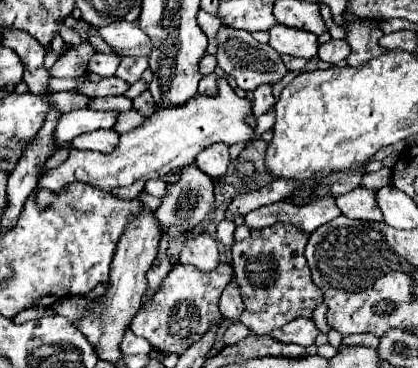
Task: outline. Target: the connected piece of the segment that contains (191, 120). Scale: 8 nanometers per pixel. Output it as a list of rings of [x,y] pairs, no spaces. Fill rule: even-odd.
[[[219,79],[217,97],[197,95],[183,107],[157,111],[133,131],[119,135],[119,145],[111,153],[71,149],[67,161],[55,169],[47,169],[41,175],[37,189],[61,193],[69,183],[85,183],[101,191],[109,191],[117,199],[135,199],[145,189],[149,179],[161,179],[173,169],[191,165],[197,153],[205,147],[213,143],[233,145],[251,139],[255,133],[243,121],[249,113],[253,113],[251,103],[245,97],[239,97],[225,79]]]

